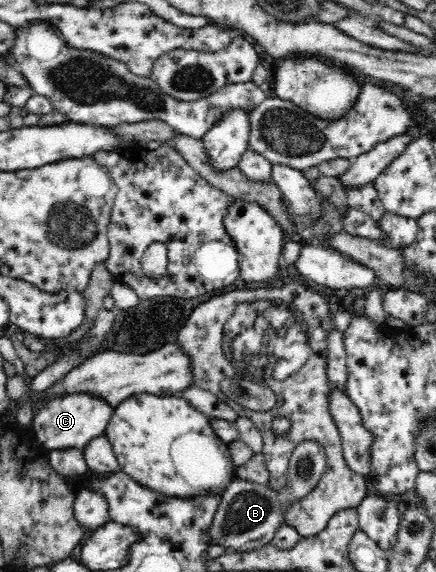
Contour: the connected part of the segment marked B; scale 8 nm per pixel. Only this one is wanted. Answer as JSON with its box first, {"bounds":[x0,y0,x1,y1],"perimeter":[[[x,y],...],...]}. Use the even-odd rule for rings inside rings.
{"bounds":[206,441,327,552],"perimeter":[[[301,441],[289,458],[284,485],[270,487],[269,484],[252,483],[236,477],[221,495],[212,523],[206,529],[210,545],[226,546],[227,552],[249,552],[271,543],[277,531],[286,524],[285,511],[316,487],[326,464],[327,457],[320,443]]]}

